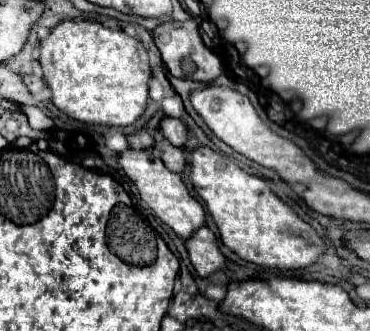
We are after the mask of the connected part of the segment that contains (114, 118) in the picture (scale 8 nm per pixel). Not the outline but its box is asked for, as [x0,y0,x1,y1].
[39,20,149,126]

